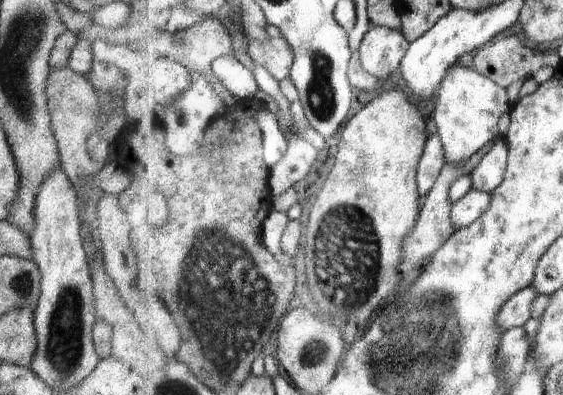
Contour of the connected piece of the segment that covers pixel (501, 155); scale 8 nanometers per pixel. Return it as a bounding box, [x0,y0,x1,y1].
[473,137,509,194]

